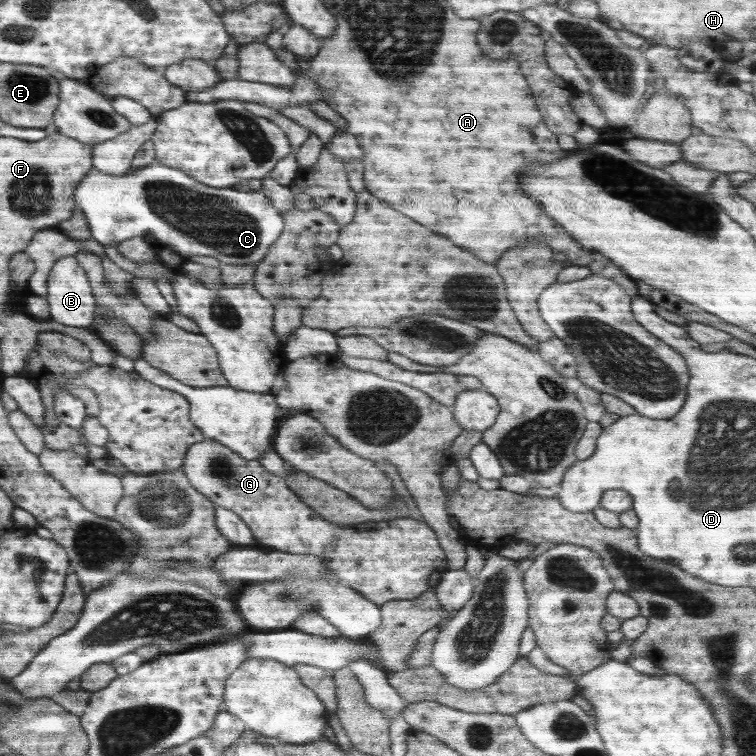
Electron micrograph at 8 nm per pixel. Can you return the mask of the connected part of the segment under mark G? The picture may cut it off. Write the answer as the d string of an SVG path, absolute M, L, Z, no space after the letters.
M204 437L202 441L190 445L180 468L188 477L190 485L206 496L212 504L234 512L250 528L257 543L293 555L324 555L326 565L334 570L342 586L356 590L374 604L386 604L392 600L412 600L424 591L434 589L448 570L446 552L442 550L436 533L428 524L408 517L350 526L327 522L292 492L286 480L266 471L258 459L246 460L216 439Z

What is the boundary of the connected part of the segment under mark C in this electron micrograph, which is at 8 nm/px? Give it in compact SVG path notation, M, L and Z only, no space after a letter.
M158 160L150 162L146 168L138 168L132 172L128 170L120 176L104 174L93 168L82 178L82 182L78 182L74 190L74 201L76 208L86 215L91 239L104 248L116 248L122 241L144 237L150 233L156 238L159 247L167 247L182 256L209 256L219 260L221 264L256 267L283 231L281 212L260 190L242 192L233 186L212 188L196 182L182 170L160 164Z

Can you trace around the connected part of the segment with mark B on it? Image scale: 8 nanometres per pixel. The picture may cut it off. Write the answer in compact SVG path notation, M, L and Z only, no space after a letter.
M66 256L55 260L47 277L48 292L44 298L49 307L49 316L54 322L64 326L76 326L76 328L88 328L92 326L93 313L95 312L95 300L92 288L85 284L85 280L77 259Z

